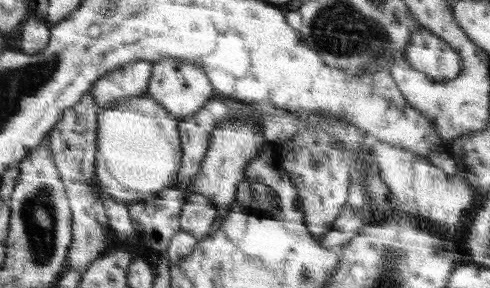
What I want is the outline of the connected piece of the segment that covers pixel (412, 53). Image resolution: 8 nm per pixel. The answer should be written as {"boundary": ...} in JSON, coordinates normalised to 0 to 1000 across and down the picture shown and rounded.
{"boundary":[[[867,94],[839,118],[822,194],[849,257],[878,278],[916,281],[941,247],[939,191],[904,132]]]}

